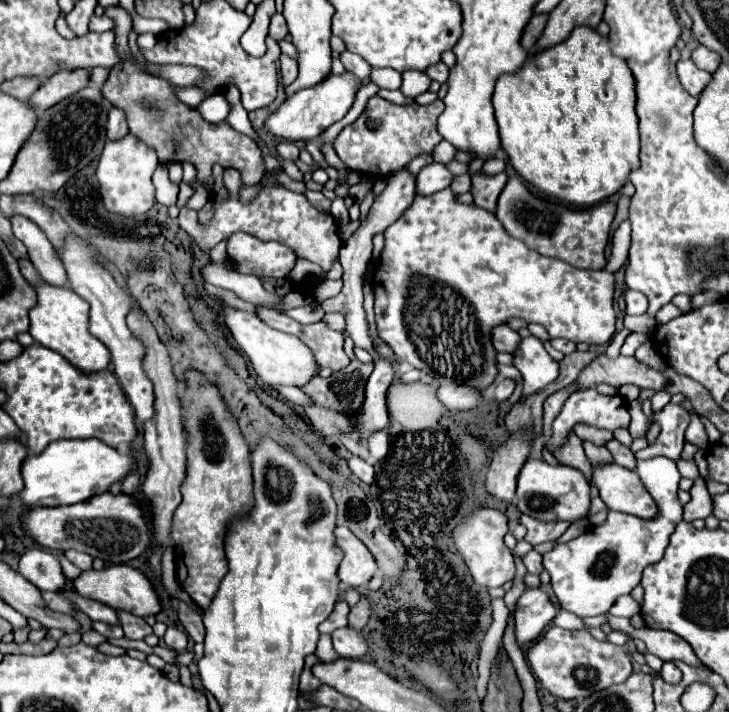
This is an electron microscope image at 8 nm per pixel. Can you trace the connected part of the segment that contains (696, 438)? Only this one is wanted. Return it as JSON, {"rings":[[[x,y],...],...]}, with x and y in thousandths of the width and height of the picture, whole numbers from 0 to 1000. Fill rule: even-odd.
{"rings":[[[948,583],[948,591],[940,607],[941,619],[956,625],[962,631],[968,631],[973,615],[957,583]]]}

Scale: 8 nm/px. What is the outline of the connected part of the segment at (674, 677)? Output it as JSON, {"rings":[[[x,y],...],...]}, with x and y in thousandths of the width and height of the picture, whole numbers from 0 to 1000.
{"rings":[[[911,930],[908,941],[905,941],[905,949],[908,949],[914,958],[922,958],[922,961],[933,958],[933,947],[936,947],[936,944],[927,938],[925,930]]]}

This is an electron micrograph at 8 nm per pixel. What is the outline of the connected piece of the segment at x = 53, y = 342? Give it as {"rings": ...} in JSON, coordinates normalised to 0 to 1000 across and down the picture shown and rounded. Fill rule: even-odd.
{"rings":[[[30,362],[25,368],[33,390],[49,404],[52,413],[52,430],[47,430],[41,438],[44,475],[52,483],[85,497],[99,514],[104,514],[115,525],[145,520],[151,511],[151,494],[134,475],[121,466],[121,424],[115,424],[115,419],[110,419],[107,413],[99,413],[96,404],[77,404],[66,402],[63,396],[55,396],[55,388],[49,388],[41,365]]]}

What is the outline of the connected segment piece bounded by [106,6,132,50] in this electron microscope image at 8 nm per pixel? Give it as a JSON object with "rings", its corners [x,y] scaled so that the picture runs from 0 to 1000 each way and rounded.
{"rings":[[[151,8],[151,11],[145,11],[145,22],[151,22],[159,31],[159,42],[156,42],[159,59],[165,59],[165,65],[170,65],[170,70],[173,70],[176,67],[176,48],[181,42],[178,20],[165,8]]]}

